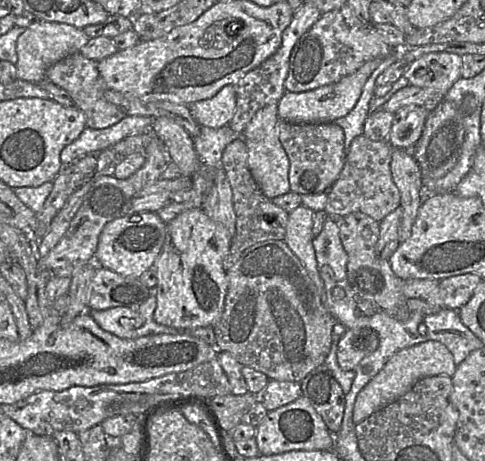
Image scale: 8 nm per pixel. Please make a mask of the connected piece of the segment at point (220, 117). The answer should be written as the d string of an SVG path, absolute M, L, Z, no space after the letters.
M227 85L212 98L190 104L193 118L199 125L221 128L229 125L236 108L234 85Z

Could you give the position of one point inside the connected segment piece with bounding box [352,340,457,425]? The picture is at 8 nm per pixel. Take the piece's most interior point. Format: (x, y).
(430, 358)

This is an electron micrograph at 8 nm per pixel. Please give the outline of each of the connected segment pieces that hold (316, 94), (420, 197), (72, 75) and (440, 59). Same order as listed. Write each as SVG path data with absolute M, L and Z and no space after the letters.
M383 58L370 60L338 82L306 92L286 92L277 107L280 120L292 123L334 123L335 120L346 116L357 104L365 83L382 60Z
M395 148L390 169L393 181L400 192L403 218L400 226L401 242L409 238L418 210L425 198L419 166L410 151Z
M80 51L55 62L48 68L45 77L67 91L75 106L84 112L87 127L104 129L127 116L125 109L105 99L107 87L97 69L97 61L85 58Z
M434 52L413 61L403 77L408 79L411 85L434 89L446 96L453 84L461 78L461 66L462 56L449 52Z

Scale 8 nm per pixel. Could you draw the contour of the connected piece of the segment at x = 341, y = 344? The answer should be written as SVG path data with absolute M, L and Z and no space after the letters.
M368 327L346 329L338 338L338 366L345 371L355 369L364 357L377 349L378 345L379 337L375 330Z

